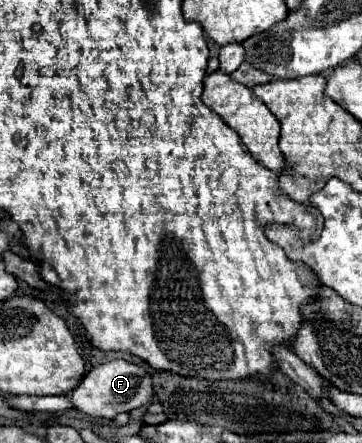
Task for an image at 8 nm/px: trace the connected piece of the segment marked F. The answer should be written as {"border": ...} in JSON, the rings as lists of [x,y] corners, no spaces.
{"border":[[[114,360],[92,368],[70,394],[70,402],[76,410],[92,418],[106,418],[106,420],[112,420],[120,412],[130,412],[134,408],[140,408],[148,404],[150,398],[152,398],[150,374],[146,374],[142,366],[136,366],[126,360]]]}

